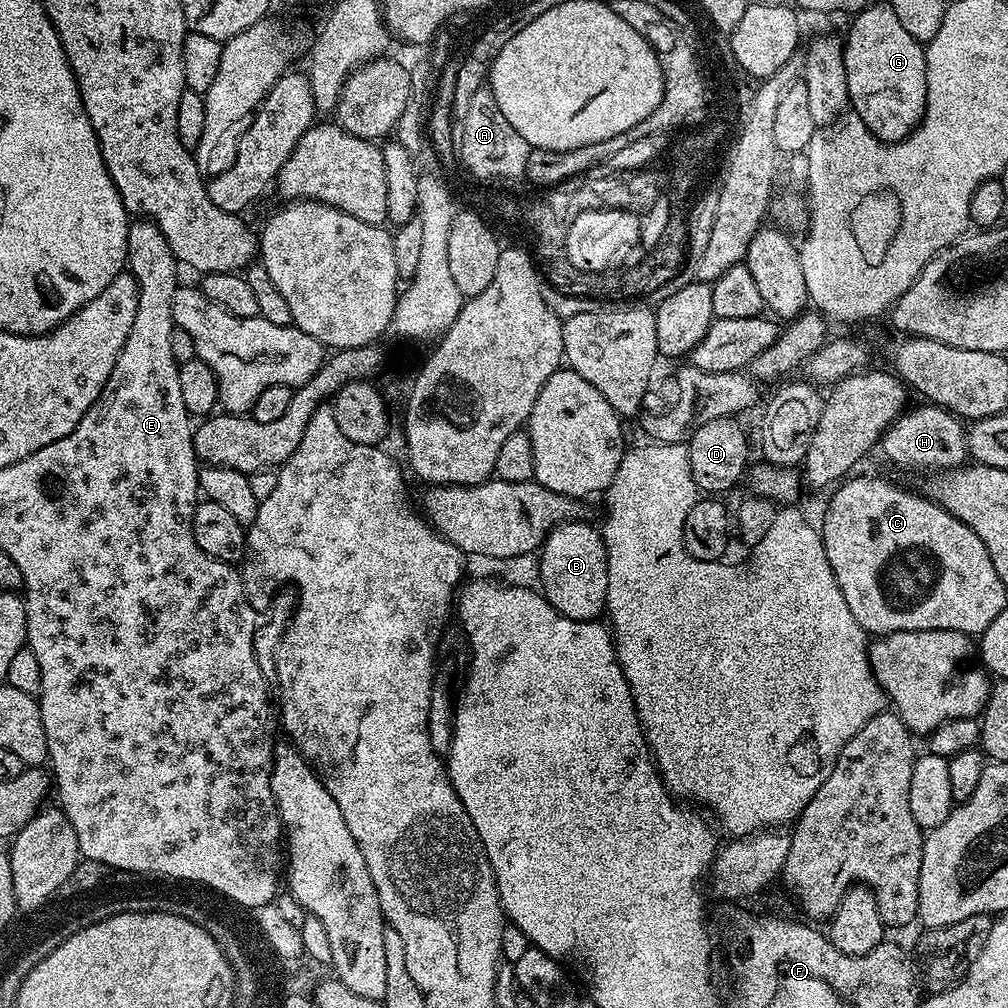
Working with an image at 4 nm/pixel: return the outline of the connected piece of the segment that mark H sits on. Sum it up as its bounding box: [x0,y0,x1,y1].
[882,402,968,470]

